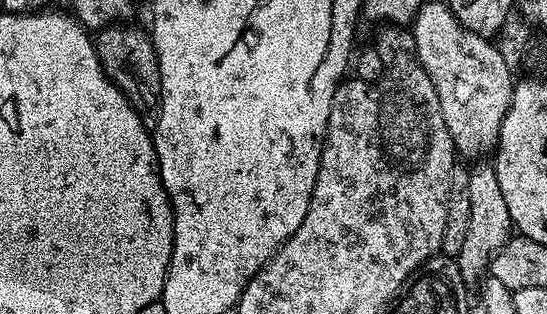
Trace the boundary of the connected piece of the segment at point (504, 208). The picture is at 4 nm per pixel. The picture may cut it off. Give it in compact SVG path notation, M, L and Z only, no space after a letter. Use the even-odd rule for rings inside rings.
M493 164L475 165L478 166L473 166L468 183L468 231L464 231L464 247L460 247L456 258L462 277L468 283L483 280L484 271L489 270L491 256L498 253L500 247L504 247L504 243L510 240L514 229L514 221L508 215L508 203L504 203L504 194L500 192L500 179L496 179Z

